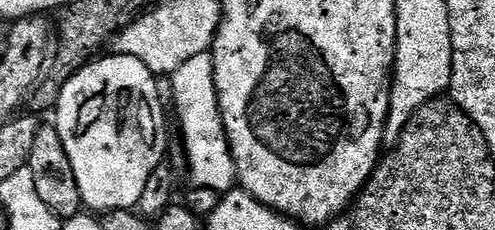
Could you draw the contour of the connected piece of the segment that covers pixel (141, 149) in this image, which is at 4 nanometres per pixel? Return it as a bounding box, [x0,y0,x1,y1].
[54,55,164,214]

